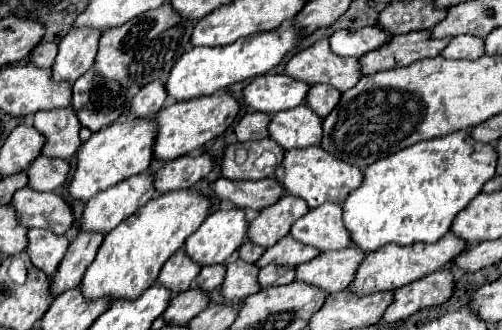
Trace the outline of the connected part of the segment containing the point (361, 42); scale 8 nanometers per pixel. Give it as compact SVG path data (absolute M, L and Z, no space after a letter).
M368 26L360 30L336 30L330 36L330 48L338 56L354 56L360 58L362 54L380 48L390 36L380 30L378 26Z

